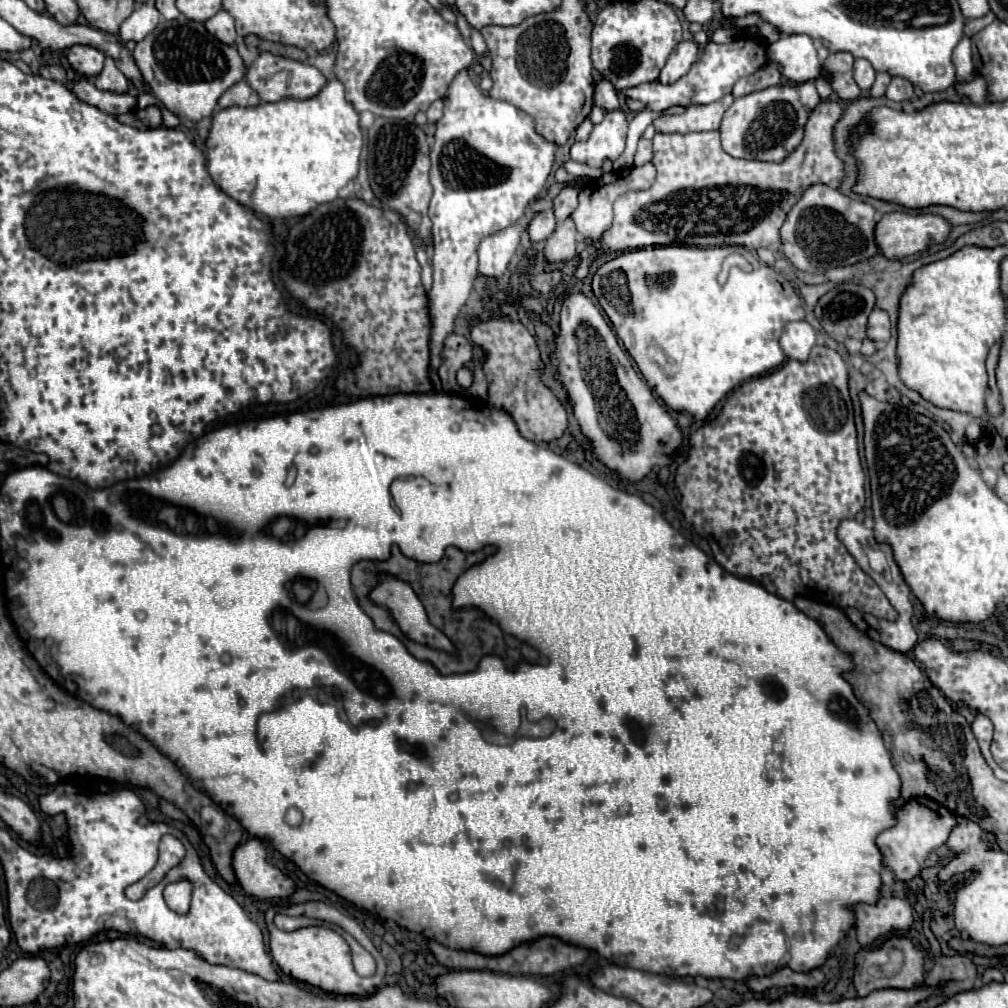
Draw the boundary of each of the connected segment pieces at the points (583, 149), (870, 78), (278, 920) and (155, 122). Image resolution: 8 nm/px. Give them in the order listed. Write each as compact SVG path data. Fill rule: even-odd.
M622 110L606 112L604 120L592 128L588 140L572 144L570 158L592 168L600 168L606 160L614 162L624 152L626 132L626 114Z
M858 58L854 60L852 72L854 72L854 80L860 86L860 90L870 90L870 86L874 84L874 76L876 76L876 72L872 70L872 64L864 62L864 58Z
M276 916L274 918L274 924L284 930L284 932L292 932L296 928L306 928L306 926L318 926L320 922L314 920L314 918L304 918L304 916L298 916L298 918L288 918L288 916Z
M148 106L144 110L138 110L136 112L136 118L144 124L144 126L150 126L150 128L158 128L162 126L162 114L156 106Z

